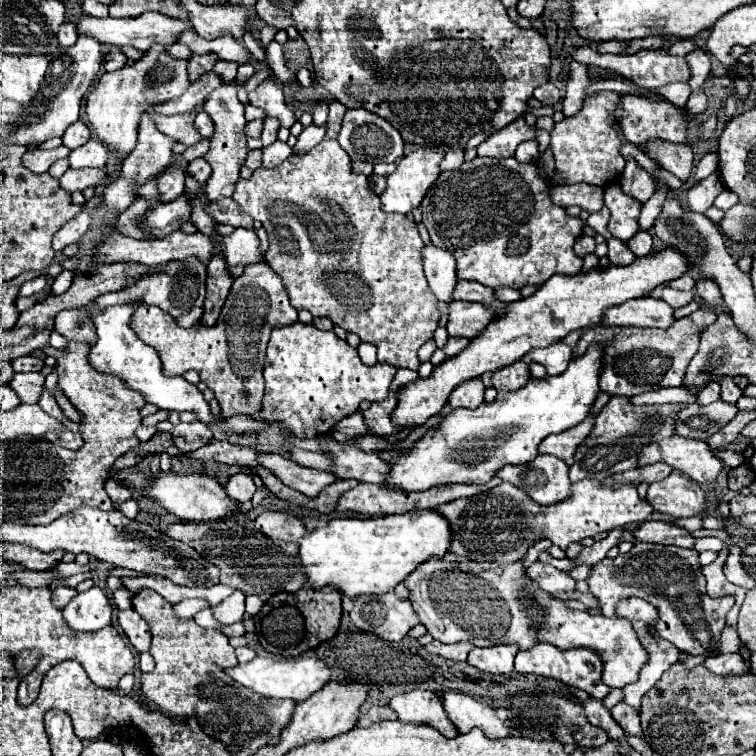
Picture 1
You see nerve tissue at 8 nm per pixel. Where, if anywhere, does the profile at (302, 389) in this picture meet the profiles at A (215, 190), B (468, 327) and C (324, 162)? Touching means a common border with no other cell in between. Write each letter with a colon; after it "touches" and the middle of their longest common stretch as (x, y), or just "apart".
A: apart
B: apart
C: touches (387, 363)

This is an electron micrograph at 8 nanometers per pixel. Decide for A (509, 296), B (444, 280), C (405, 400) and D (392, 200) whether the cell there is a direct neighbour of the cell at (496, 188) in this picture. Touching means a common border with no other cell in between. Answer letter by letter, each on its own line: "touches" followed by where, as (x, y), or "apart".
A: touches (507, 286)
B: touches (453, 257)
C: touches (560, 274)
D: touches (429, 188)

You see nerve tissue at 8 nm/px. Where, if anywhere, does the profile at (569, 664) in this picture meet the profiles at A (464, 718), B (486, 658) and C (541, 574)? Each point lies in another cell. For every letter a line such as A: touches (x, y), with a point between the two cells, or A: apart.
A: apart
B: touches (513, 661)
C: apart

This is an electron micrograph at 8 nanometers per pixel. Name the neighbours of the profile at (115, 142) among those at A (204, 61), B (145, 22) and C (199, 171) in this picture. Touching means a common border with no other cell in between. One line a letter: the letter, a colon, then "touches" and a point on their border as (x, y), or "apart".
A: touches (187, 72)
B: touches (154, 44)
C: apart

